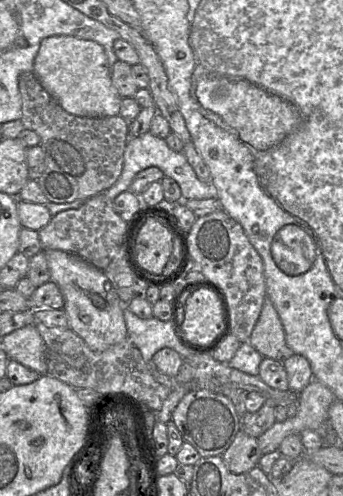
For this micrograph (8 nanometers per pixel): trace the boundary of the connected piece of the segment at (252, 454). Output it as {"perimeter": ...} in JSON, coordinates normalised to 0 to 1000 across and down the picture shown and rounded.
{"perimeter":[[[700,865],[673,897],[644,919],[668,950],[706,956],[752,940],[764,915],[749,883]]]}

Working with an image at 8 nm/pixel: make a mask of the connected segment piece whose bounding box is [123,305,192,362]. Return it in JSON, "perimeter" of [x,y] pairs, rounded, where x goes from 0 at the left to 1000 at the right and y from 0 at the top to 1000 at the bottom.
{"perimeter":[[[367,615],[359,637],[370,683],[405,704],[423,728],[440,730],[446,716],[472,702],[499,702],[534,722],[560,712],[528,694],[493,647],[466,647],[452,639],[405,641]]]}

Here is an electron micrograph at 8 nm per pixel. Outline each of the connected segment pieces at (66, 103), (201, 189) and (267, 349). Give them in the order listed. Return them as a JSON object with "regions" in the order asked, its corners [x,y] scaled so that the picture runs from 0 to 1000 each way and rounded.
{"regions":[[[[195,71],[122,81],[99,119],[96,147],[120,173],[198,228],[236,236],[327,236],[350,230],[356,196],[327,167],[303,97],[271,81]]],[[[434,266],[399,276],[376,276],[362,304],[356,347],[341,365],[297,389],[329,405],[350,389],[376,383],[376,375],[399,349],[431,337],[458,337],[472,345],[478,357],[513,365],[525,377],[534,403],[630,399],[618,371],[601,371],[577,361],[531,306],[501,302],[478,280]]],[[[781,599],[773,601],[761,631],[723,692],[776,722],[819,728],[845,714],[828,659],[799,615]]]]}

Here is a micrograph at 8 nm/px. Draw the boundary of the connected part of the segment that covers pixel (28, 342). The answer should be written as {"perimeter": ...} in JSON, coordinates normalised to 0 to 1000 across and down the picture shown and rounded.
{"perimeter":[[[105,653],[79,655],[9,677],[3,702],[26,724],[117,756],[137,754],[134,698]]]}

